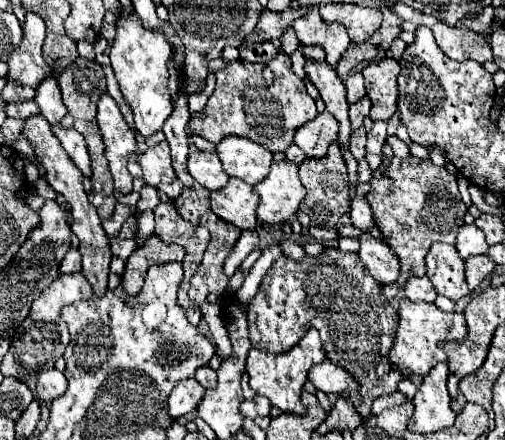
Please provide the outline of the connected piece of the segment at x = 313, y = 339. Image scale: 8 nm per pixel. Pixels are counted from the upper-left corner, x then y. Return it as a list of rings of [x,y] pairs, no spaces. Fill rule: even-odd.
[[[309,330],[299,346],[293,346],[289,352],[285,354],[267,354],[263,350],[251,348],[249,356],[247,356],[247,374],[251,374],[249,386],[259,394],[271,400],[273,406],[277,406],[281,412],[291,412],[291,414],[305,414],[305,406],[301,404],[301,392],[303,392],[303,384],[307,382],[307,372],[325,360],[325,350],[319,338],[317,330]]]

